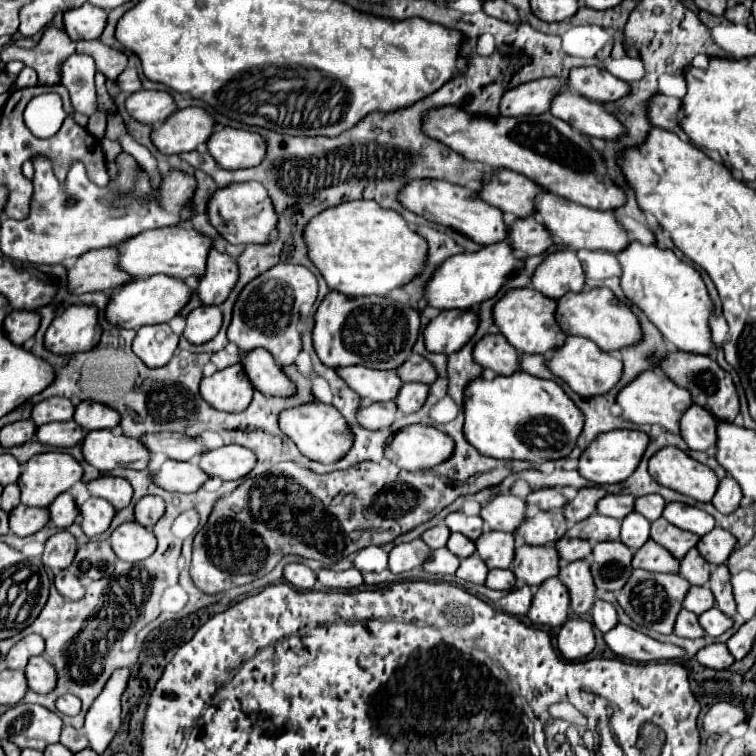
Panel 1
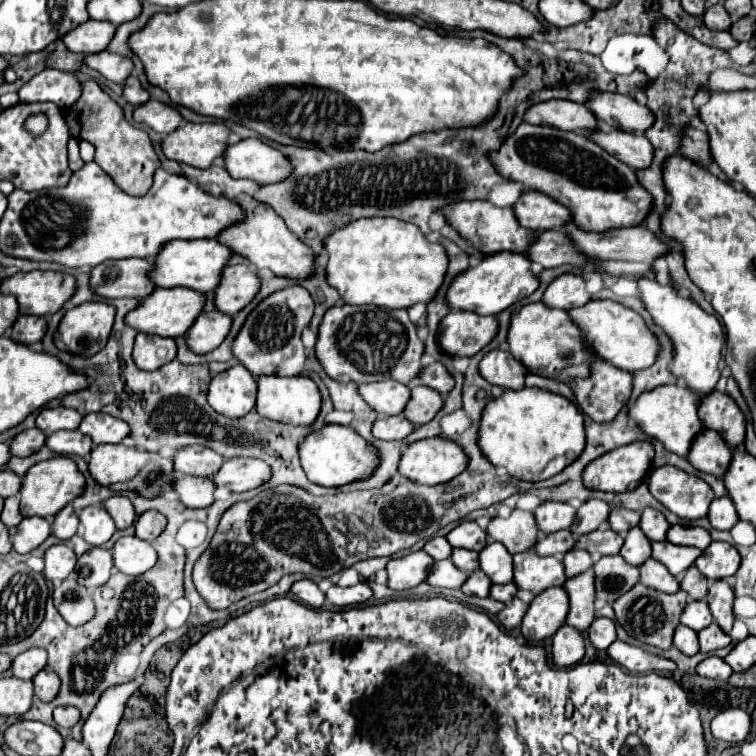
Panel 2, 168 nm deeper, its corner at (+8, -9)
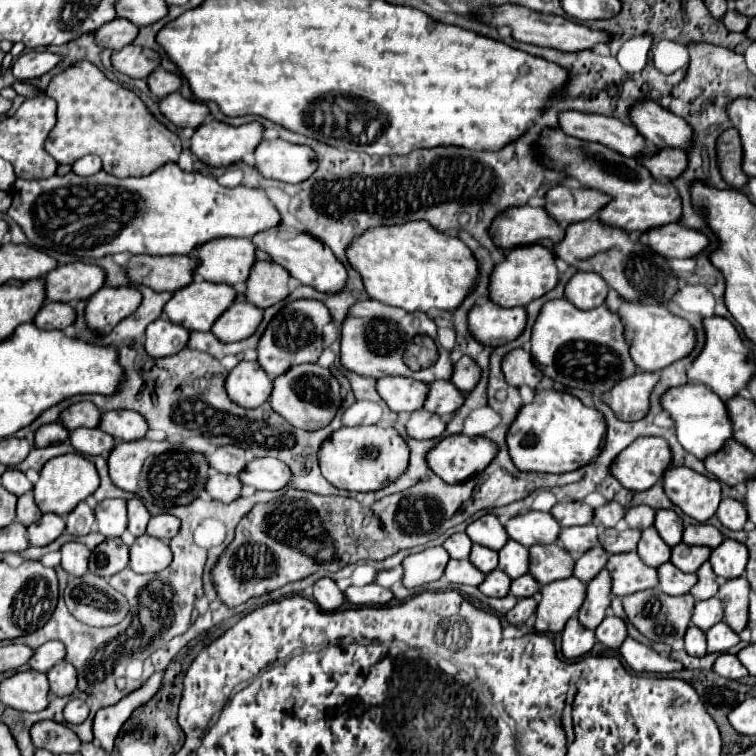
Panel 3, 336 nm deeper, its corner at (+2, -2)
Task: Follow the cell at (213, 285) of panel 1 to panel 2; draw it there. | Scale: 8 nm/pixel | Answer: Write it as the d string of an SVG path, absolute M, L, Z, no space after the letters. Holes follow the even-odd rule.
M245 264L225 266L223 278L215 288L215 308L223 314L233 316L245 308L259 290L257 270Z

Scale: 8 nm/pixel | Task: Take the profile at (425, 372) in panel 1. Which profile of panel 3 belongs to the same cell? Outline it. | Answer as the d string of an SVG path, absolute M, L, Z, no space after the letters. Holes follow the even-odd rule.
M469 355L461 357L455 363L455 373L451 377L451 383L455 383L463 393L473 391L473 387L479 383L479 379L481 379L481 369Z

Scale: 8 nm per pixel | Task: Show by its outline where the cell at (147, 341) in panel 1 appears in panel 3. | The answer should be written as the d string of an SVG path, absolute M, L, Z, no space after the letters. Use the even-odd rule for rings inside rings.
M157 319L147 327L145 349L151 357L167 357L179 353L189 341L189 331L169 319Z

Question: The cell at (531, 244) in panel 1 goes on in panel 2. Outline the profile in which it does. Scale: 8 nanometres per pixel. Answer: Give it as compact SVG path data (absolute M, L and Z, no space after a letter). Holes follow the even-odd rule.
M561 230L541 232L527 250L531 262L541 264L543 268L557 268L561 264L583 266L585 256L571 244L571 240Z

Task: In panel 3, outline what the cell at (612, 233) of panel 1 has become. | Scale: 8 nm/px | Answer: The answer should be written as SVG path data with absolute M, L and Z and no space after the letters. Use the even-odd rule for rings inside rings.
M671 223L663 225L657 229L651 229L639 237L647 237L649 247L655 249L663 257L677 257L677 259L687 259L687 257L697 257L703 249L709 247L709 239L705 233L687 229L681 223Z

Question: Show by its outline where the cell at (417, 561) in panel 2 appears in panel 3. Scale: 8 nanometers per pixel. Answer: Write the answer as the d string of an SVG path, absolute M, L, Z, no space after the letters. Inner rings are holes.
M429 547L421 553L405 557L405 561L403 561L403 569L405 569L403 585L407 589L413 589L413 587L421 587L425 583L441 579L449 559L451 557L443 547Z

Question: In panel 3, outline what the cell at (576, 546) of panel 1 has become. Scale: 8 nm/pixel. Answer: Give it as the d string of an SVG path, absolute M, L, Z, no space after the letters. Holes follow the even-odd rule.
M593 547L587 553L583 553L575 563L575 577L583 583L589 583L607 563L609 555L603 551L603 547Z

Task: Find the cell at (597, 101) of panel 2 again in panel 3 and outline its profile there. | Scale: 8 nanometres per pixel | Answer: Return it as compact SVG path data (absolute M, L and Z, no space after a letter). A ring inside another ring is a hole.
M655 101L637 103L631 109L631 121L635 129L659 149L679 147L681 151L689 151L693 145L693 129L689 123Z

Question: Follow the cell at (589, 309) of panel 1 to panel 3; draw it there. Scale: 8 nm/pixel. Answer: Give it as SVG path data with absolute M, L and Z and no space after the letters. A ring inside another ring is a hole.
M623 303L619 311L625 327L627 327L627 341L631 345L631 357L641 371L661 371L667 365L687 357L695 345L695 329L681 317L667 311L667 307L659 303Z

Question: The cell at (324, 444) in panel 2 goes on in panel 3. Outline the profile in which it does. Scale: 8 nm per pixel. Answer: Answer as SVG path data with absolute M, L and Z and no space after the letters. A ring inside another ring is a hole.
M341 427L323 443L319 453L319 467L323 477L337 489L347 489L351 493L379 491L405 473L409 467L409 447L393 427Z

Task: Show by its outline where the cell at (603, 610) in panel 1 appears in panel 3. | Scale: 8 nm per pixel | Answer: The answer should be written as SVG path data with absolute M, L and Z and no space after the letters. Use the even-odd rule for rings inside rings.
M609 615L601 621L601 625L595 629L597 641L603 643L609 649L619 649L621 643L627 639L627 625L623 619Z

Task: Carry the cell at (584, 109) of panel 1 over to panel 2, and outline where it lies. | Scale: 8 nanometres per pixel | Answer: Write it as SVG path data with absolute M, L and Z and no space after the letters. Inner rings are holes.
M591 130L585 134L595 140L597 146L603 146L603 150L631 168L645 168L651 164L653 146L645 136L627 134L625 130Z

